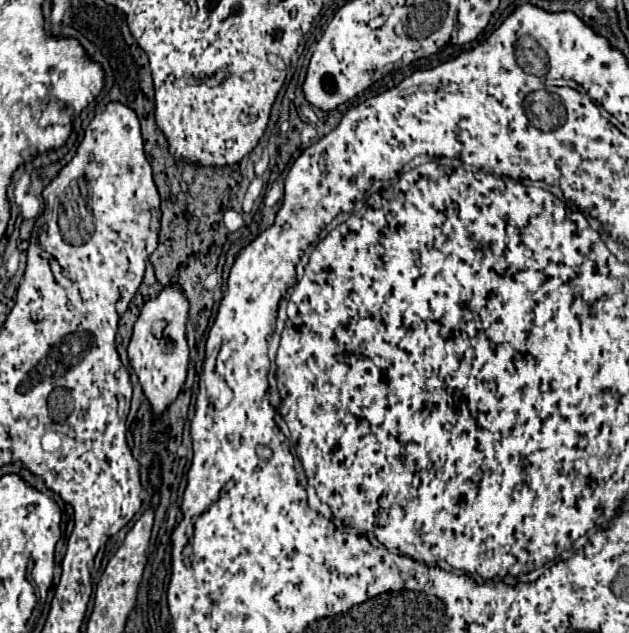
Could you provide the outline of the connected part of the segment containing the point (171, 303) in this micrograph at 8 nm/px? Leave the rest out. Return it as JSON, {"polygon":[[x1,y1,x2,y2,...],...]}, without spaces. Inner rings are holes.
{"polygon":[[179,284,165,286,155,298,147,300,135,320,133,336,127,346,129,364,137,374,143,394,151,404,155,416,161,416,167,406,177,398,185,384,187,376,187,362,189,362,189,348,185,326,189,320,189,300]]}

